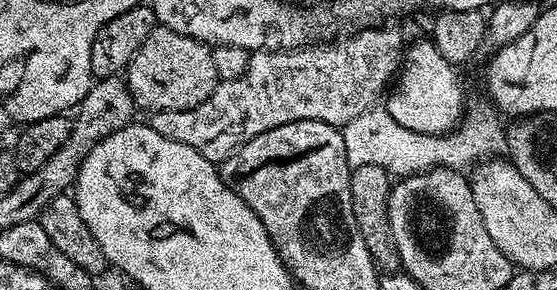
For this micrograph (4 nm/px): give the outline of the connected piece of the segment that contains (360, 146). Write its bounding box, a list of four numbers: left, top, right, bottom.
[342,106,509,176]

